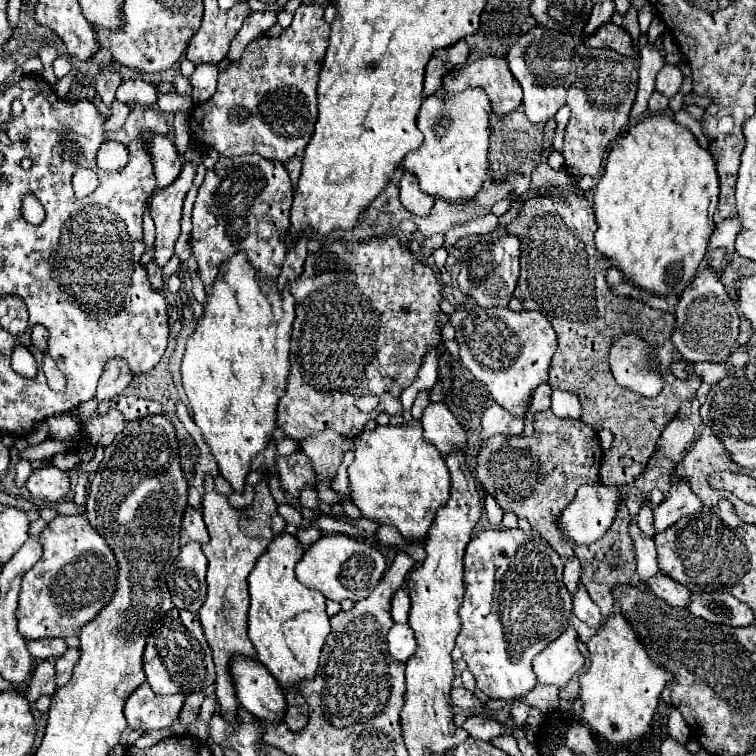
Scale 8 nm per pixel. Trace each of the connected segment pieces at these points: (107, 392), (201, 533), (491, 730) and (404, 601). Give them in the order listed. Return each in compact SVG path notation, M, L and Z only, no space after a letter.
M119 357L109 361L97 385L97 399L103 401L103 399L117 397L129 385L131 379L133 379L133 373L129 373L129 365L125 365L125 361L121 361Z
M191 507L185 509L185 515L183 515L183 521L181 521L179 545L185 545L189 541L197 541L201 545L209 541L209 535L207 535L207 529L205 529L201 513L197 509L191 509Z
M467 717L467 721L461 727L469 733L469 737L481 739L481 741L491 741L493 737L499 737L505 733L501 723L485 717Z
M399 589L397 593L393 593L391 617L395 619L395 623L407 623L407 617L409 617L409 595L407 595L405 589Z

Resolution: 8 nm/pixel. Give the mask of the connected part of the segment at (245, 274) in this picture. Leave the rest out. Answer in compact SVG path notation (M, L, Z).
M235 253L229 261L221 263L213 287L207 289L207 301L203 305L205 313L187 339L181 361L181 381L193 407L193 421L201 427L205 441L219 463L221 475L237 493L243 491L251 459L265 449L275 431L277 403L285 393L285 381L289 375L289 337L295 319L295 299L289 287L285 287L281 295L275 281L265 281L265 285L261 285L255 275L257 273L249 265L245 253Z

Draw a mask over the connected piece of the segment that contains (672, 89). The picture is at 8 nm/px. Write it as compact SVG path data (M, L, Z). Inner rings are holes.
M665 65L657 75L657 91L669 99L679 93L681 83L683 83L683 75L681 75L679 67L675 67L675 65Z

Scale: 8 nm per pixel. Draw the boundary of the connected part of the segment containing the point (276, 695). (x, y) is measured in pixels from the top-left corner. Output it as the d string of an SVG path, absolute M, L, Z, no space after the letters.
M233 655L229 663L237 701L255 717L267 723L279 723L285 709L285 697L275 677L257 661L245 655Z

